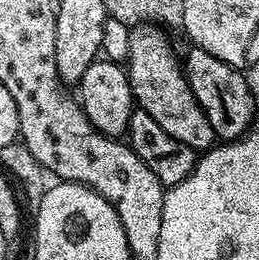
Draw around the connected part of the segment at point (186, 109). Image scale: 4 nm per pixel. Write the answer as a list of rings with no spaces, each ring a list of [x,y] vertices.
[[[142,22],[130,29],[130,59],[128,61],[128,75],[130,77],[130,88],[134,91],[137,107],[143,108],[149,116],[156,118],[172,138],[180,138],[184,146],[192,146],[195,150],[206,150],[215,143],[216,137],[212,122],[208,122],[206,111],[200,106],[198,99],[192,94],[192,90],[186,81],[183,61],[174,53],[170,40],[165,36],[161,27],[150,22]]]

